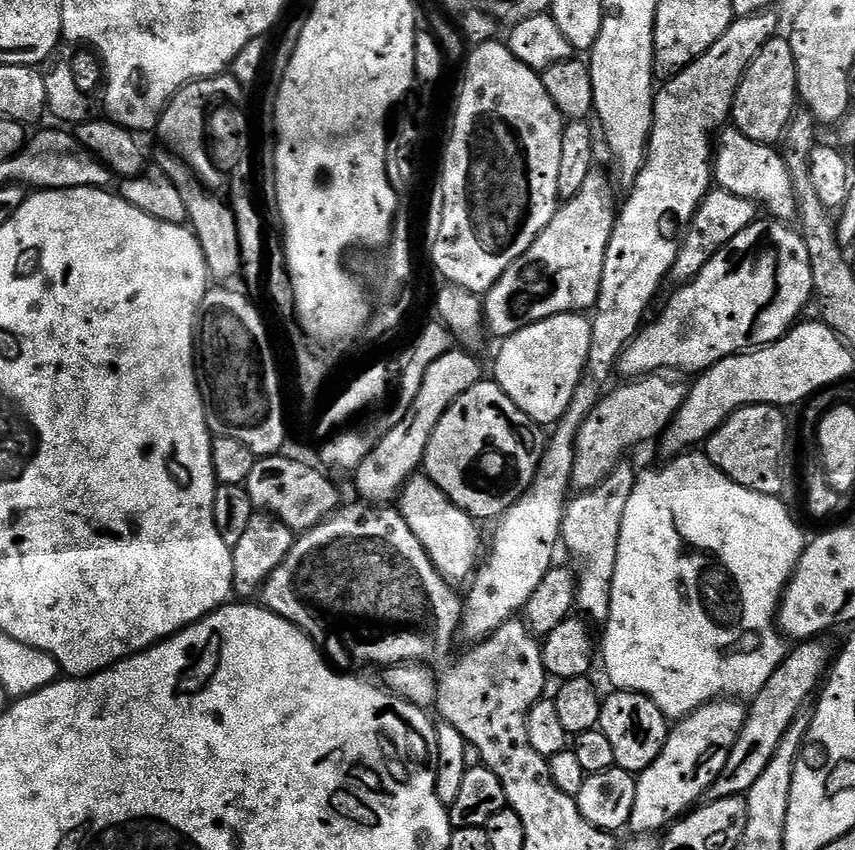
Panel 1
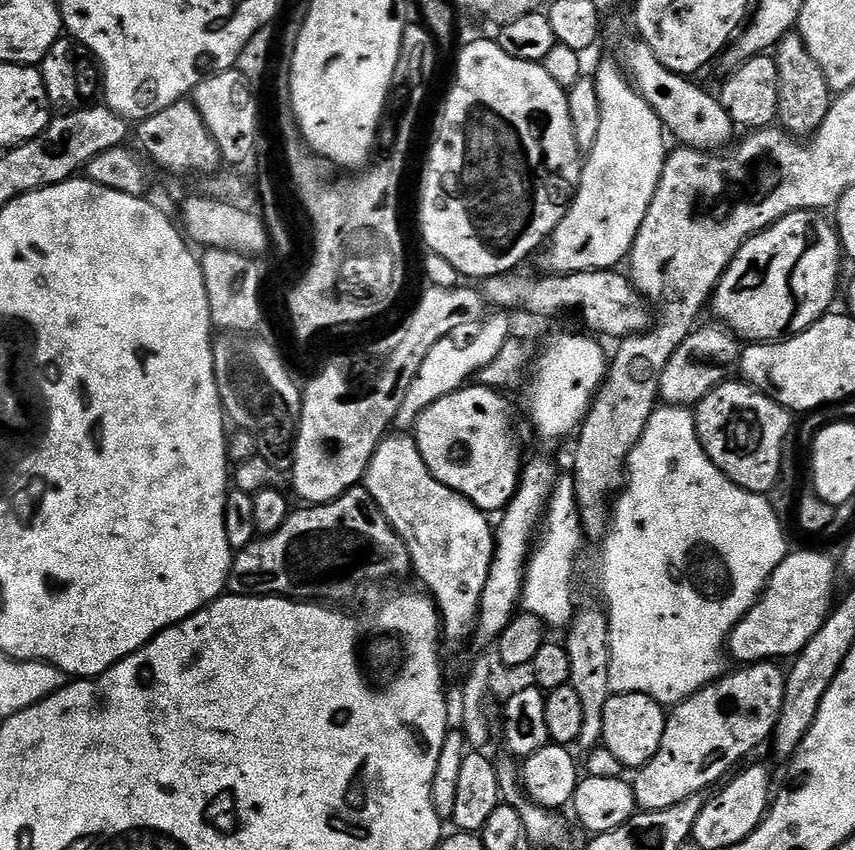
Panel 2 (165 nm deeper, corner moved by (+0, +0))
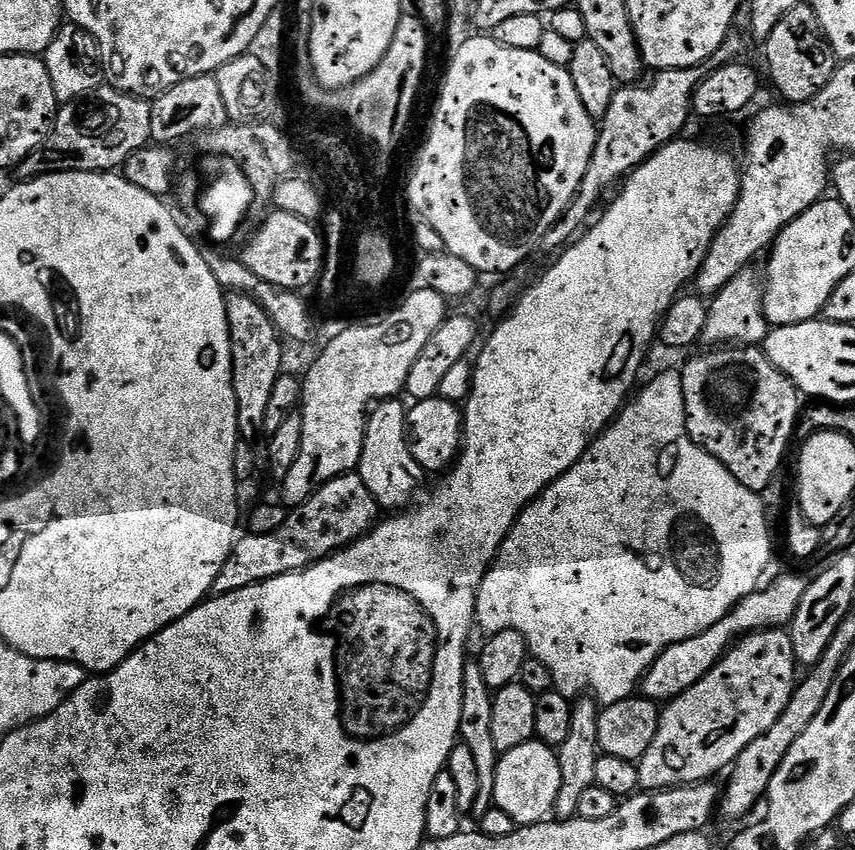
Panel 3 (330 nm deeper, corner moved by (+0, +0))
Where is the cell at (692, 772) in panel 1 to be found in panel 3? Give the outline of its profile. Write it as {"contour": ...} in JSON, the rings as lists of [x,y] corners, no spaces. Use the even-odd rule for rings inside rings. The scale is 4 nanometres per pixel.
{"contour":[[[765,630],[737,639],[710,674],[661,711],[658,734],[638,761],[640,788],[695,786],[711,781],[715,772],[723,773],[754,738],[766,734],[778,722],[798,683],[796,671],[796,655],[787,631]]]}

